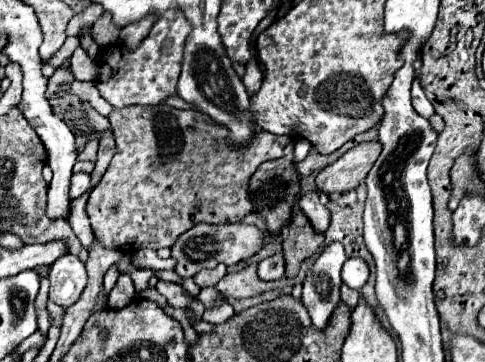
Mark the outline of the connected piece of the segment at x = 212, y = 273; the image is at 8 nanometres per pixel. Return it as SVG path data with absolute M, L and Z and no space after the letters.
M219 264L219 266L213 268L213 270L201 270L199 274L195 274L195 284L197 284L199 288L215 286L225 274L227 274L227 266L225 266L225 264Z

